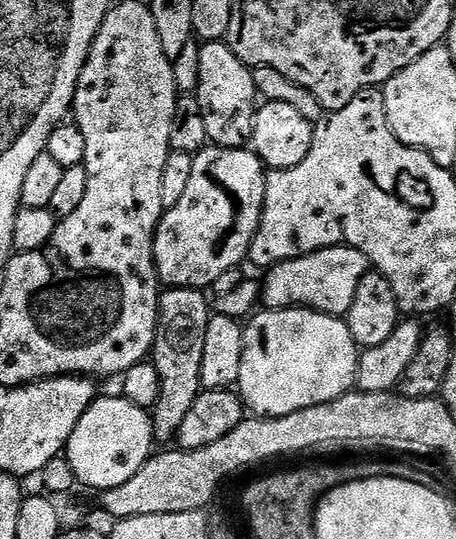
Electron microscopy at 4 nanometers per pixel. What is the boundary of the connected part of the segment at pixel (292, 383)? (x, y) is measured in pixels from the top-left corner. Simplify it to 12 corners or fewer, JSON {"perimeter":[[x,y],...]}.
{"perimeter":[[265,308],[244,325],[238,392],[285,417],[355,386],[347,320]]}

